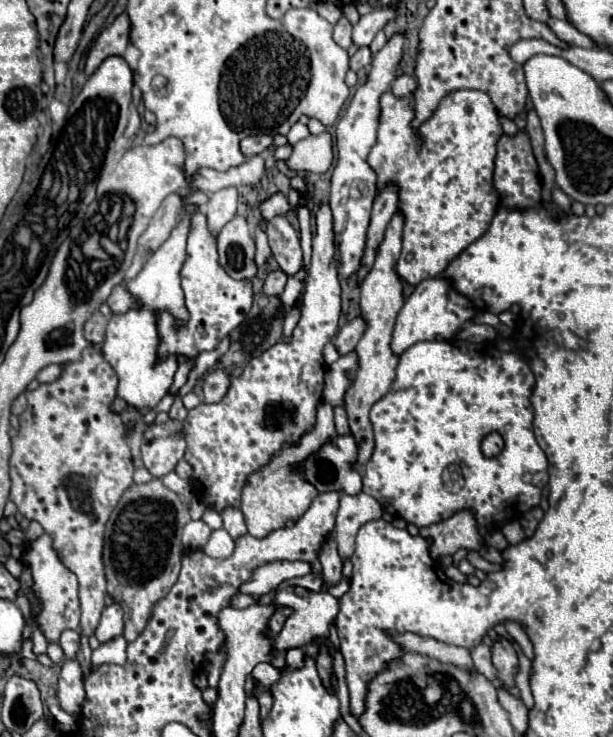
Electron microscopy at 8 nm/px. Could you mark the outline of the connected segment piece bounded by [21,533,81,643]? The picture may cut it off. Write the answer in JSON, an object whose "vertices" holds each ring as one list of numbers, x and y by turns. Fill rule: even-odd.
{"vertices":[[43,533,41,537,37,537,35,541,25,545,25,551,21,555,21,563,27,565,31,569,31,577,33,577,33,593,39,601,39,615,35,615,35,625,43,631,45,639,49,643,57,643,59,635,65,629,77,629,80,623,81,609,79,593,79,583,75,573,71,573,61,559,57,557,57,551,53,549,53,541,47,533]]}

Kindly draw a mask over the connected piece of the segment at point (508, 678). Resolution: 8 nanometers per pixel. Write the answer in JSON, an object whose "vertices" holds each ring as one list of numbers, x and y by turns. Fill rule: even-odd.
{"vertices":[[499,637,499,641,491,643,491,663,497,669,497,675,509,693,519,697,519,689,515,687,515,675,519,671,519,657,511,641]]}

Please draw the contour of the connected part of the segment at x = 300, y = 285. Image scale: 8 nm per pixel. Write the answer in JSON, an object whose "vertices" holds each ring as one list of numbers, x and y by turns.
{"vertices":[[301,269,295,277,289,277,287,287,285,287,283,295,281,295,281,301,283,301,283,305,285,305,285,307,293,307,295,303,301,303,303,289,305,289,303,279,305,279,305,271,303,271,303,269]]}

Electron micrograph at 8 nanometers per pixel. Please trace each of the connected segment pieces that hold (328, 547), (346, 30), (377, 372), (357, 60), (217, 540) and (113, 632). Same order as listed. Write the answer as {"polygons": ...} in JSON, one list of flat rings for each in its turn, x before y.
{"polygons":[[[331,537,323,545,319,559,323,565,323,585,325,589,329,589,331,585,337,585,341,581,341,567,343,567,343,561,337,553,337,543]],[[345,15,337,21,335,31,333,31,333,39,335,39,335,43,341,45,343,49,349,49,349,45,353,43,353,41,351,41,351,23,347,21]],[[397,211,385,231,385,237,379,245,377,259,373,263,373,271,367,273,367,277,361,283,361,311,367,321,367,329,357,343,355,351,359,355,359,369,355,375,353,385,345,393,345,411,351,427,351,435,357,441,359,455,357,455,357,465,365,465,375,449,375,439,373,439,373,425,369,421,369,411,371,407,389,391,393,379,395,379,395,367,399,363,399,357,391,351,391,333,395,327,395,317,399,309,403,307,403,281,395,271,395,265,401,255,401,235,403,235,403,213]],[[361,47,357,49,357,53,351,57,351,69,353,71,359,71,363,67,369,67,369,61,371,61,371,51,369,47]],[[217,529,211,533,207,545,203,547,203,551,209,555,209,557,217,557,217,559,227,559,233,555,235,551,235,541,233,537,225,531,225,529]],[[113,603,109,607,105,607,99,627,95,631,95,637,101,643,109,643,111,639,123,635,123,607,119,603]]]}

